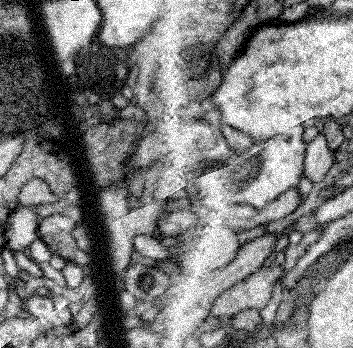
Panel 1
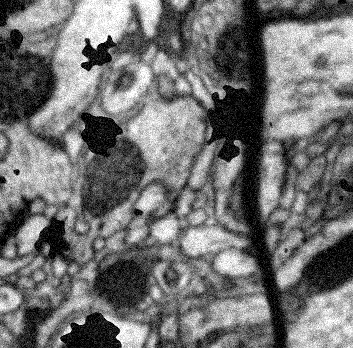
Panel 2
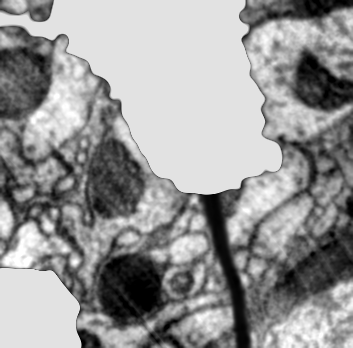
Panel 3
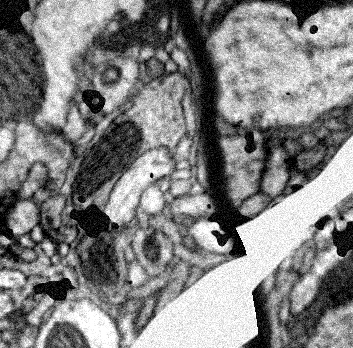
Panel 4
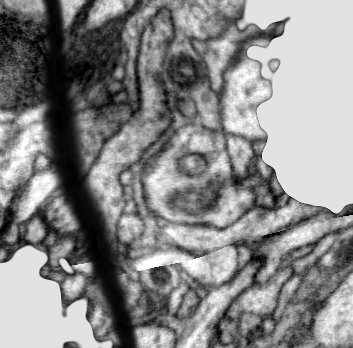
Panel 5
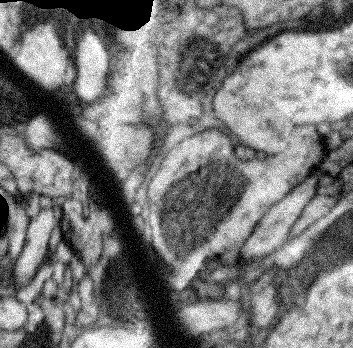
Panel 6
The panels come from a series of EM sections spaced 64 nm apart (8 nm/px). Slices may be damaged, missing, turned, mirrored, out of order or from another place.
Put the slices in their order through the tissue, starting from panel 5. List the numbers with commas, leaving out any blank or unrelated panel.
5, 1, 4, 2, 6, 3

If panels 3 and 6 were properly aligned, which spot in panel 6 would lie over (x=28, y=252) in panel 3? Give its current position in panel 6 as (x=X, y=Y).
(x=33, y=265)

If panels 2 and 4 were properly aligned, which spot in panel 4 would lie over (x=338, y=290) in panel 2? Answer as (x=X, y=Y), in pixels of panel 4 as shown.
(x=347, y=309)

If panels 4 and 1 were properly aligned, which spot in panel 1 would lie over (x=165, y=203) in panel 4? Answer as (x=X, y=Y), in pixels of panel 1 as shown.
(x=160, y=244)

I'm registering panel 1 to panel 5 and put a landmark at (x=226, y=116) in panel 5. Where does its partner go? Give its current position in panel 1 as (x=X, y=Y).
(x=224, y=108)

